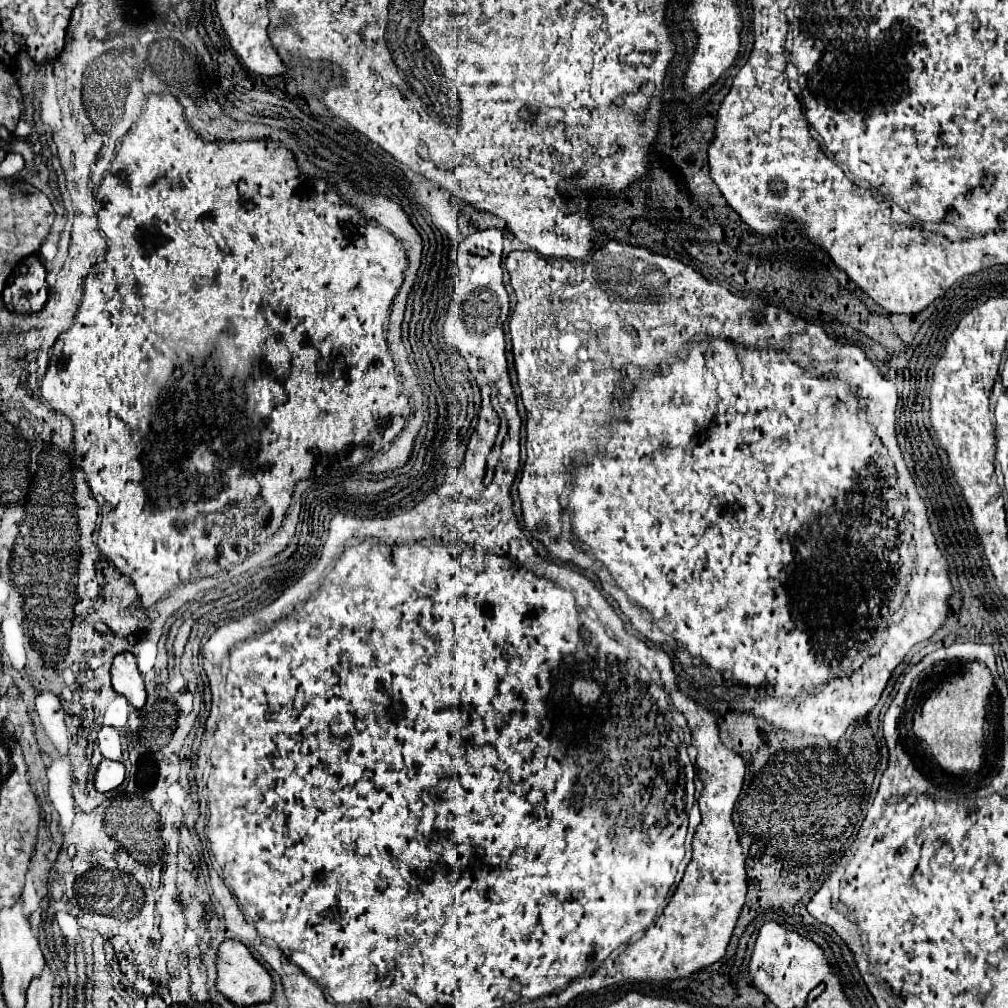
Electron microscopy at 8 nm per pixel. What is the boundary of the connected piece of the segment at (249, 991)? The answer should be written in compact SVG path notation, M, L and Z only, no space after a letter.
M227 939L219 947L217 955L219 955L219 959L217 959L217 991L221 991L231 1003L245 1007L245 1005L257 1005L257 1003L265 1003L265 1001L273 999L275 987L273 987L271 975L251 955L251 951L243 943Z

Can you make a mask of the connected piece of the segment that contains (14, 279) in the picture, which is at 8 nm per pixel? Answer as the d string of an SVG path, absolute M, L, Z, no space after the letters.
M37 253L21 259L1 293L7 309L15 313L35 313L43 309L49 295L45 275L45 265Z

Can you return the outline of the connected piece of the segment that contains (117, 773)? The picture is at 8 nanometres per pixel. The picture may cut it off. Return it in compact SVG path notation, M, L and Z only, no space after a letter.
M103 759L101 765L97 767L97 773L95 773L95 789L99 793L113 791L123 783L123 775L125 775L125 767L121 761Z

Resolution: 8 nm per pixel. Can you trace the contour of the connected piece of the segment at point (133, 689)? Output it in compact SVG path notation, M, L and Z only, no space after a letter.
M121 653L113 661L111 669L113 689L121 693L135 709L143 709L147 701L147 691L143 683L143 675L137 669L137 661L131 653Z

